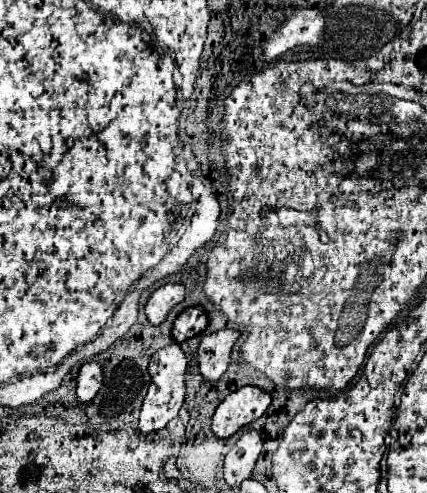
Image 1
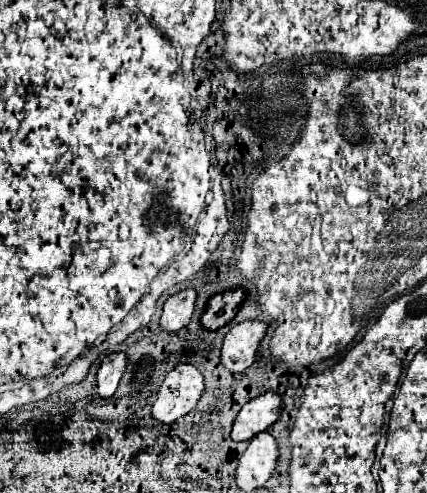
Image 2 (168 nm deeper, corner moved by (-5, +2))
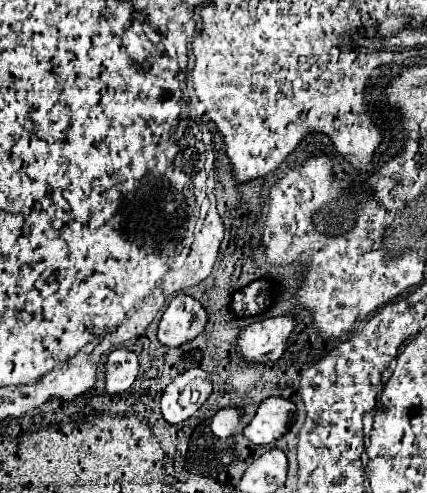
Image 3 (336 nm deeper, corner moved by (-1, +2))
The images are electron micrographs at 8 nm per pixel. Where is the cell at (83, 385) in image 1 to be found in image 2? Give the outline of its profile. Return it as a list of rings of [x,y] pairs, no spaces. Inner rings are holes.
[[[110,353],[102,359],[98,369],[98,395],[112,397],[118,389],[118,383],[128,367],[126,353]]]

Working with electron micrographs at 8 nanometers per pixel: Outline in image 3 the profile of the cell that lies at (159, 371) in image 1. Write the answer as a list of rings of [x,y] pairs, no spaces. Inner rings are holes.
[[[188,369],[180,373],[162,393],[160,409],[168,423],[180,423],[192,417],[212,393],[208,373],[202,369]]]

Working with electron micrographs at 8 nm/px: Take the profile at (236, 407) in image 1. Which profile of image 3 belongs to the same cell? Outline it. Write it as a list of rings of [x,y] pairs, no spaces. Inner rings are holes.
[[[268,397],[258,405],[256,415],[244,427],[242,435],[256,445],[272,443],[288,431],[288,423],[292,421],[294,411],[296,405],[292,401],[282,397]]]

